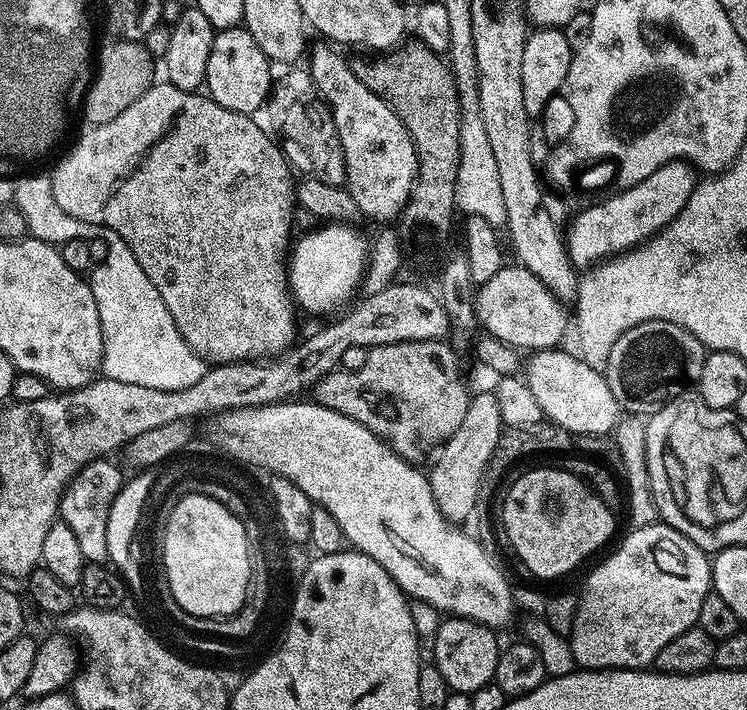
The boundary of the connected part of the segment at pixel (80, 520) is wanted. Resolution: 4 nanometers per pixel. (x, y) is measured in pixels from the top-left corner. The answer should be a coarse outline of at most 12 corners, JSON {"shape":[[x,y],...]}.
{"shape":[[92,460],[60,495],[85,561],[109,559],[106,526],[122,477]]}

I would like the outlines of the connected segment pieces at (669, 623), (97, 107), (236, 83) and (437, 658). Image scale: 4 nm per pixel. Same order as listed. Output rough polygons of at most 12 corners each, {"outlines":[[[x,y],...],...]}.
{"outlines":[[[632,533],[584,584],[584,670],[647,669],[697,627],[709,553]],[[139,40],[99,49],[82,101],[89,125],[114,122],[152,87]],[[246,27],[212,37],[204,83],[226,110],[259,113],[273,65]],[[444,618],[431,659],[452,692],[493,683],[502,644],[473,620]]]}

